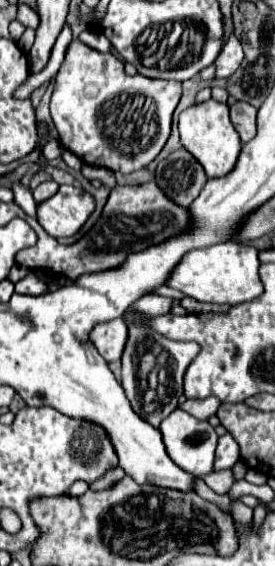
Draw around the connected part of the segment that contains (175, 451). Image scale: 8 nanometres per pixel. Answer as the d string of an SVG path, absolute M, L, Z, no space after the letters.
M175 410L171 412L159 426L161 434L163 434L163 442L167 448L167 454L171 456L171 460L181 466L183 470L187 470L193 476L207 476L213 472L213 462L215 462L215 446L217 446L217 434L213 430L213 426L209 422L201 422L197 418L193 418L191 414L183 412L183 410Z

